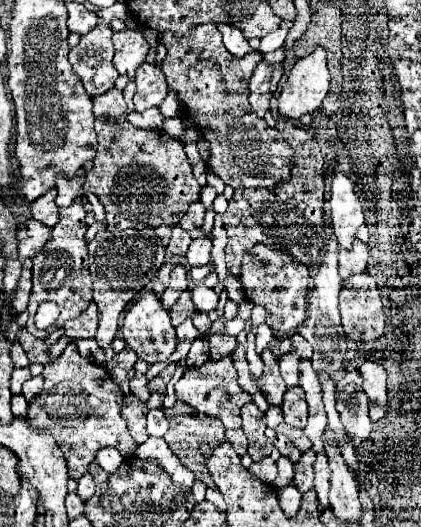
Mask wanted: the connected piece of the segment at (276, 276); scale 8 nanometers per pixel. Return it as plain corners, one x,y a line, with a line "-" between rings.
255,245
243,257
243,271
241,271
241,285
249,301
259,303
267,309
265,323
273,331
293,331
305,321
307,313
307,293
309,293
309,271
305,265
295,263
283,251
273,251
267,245

